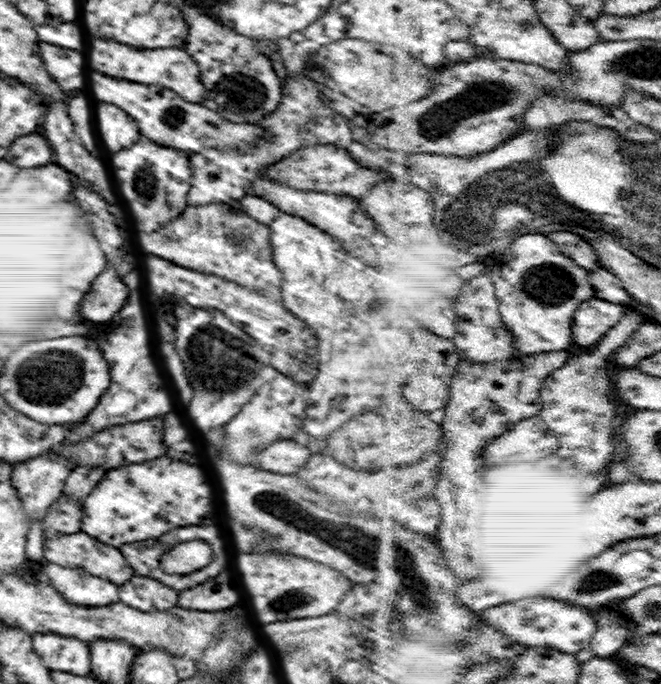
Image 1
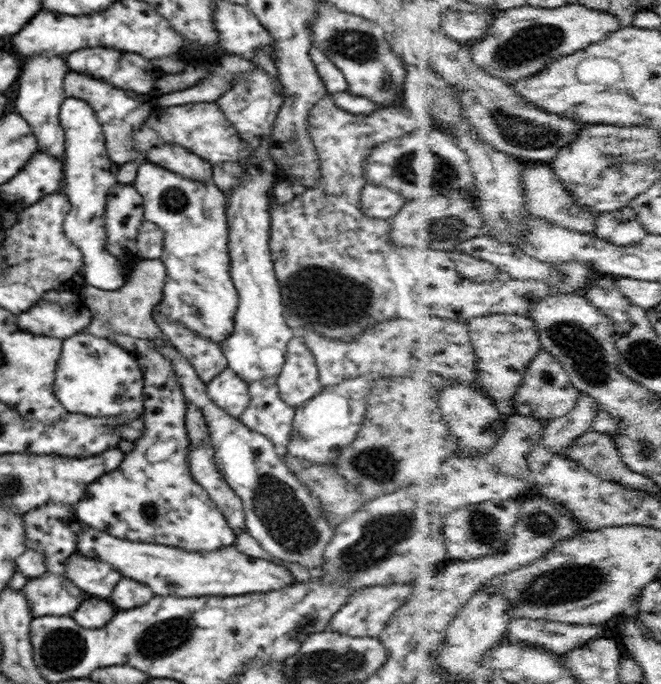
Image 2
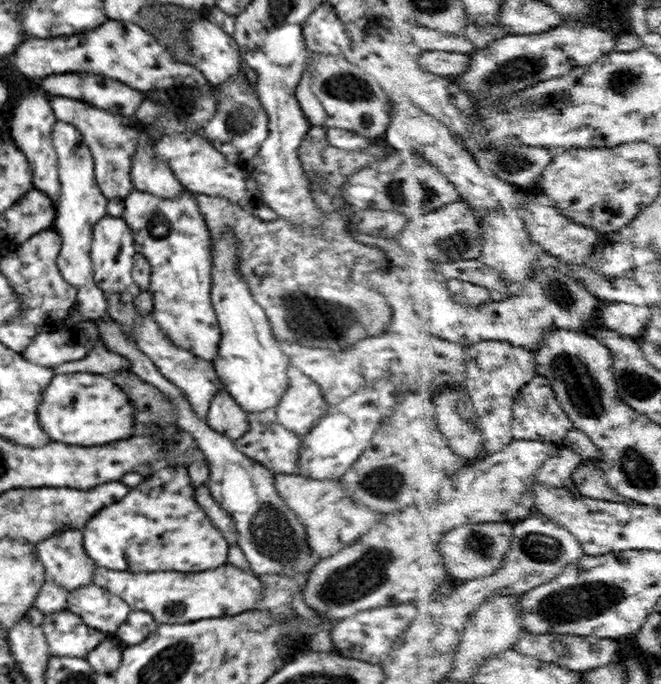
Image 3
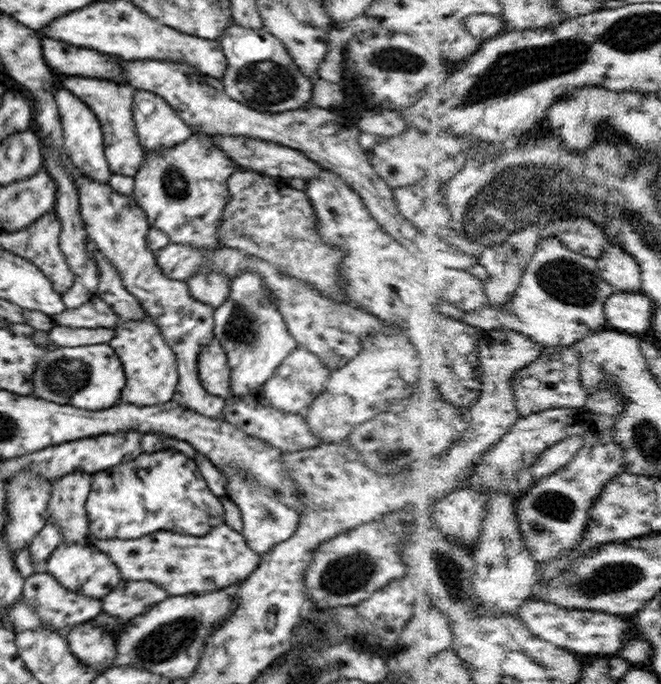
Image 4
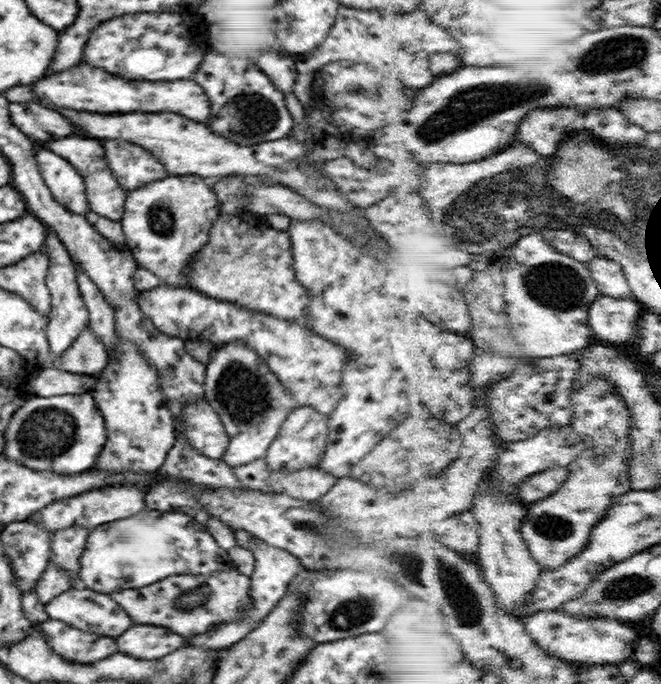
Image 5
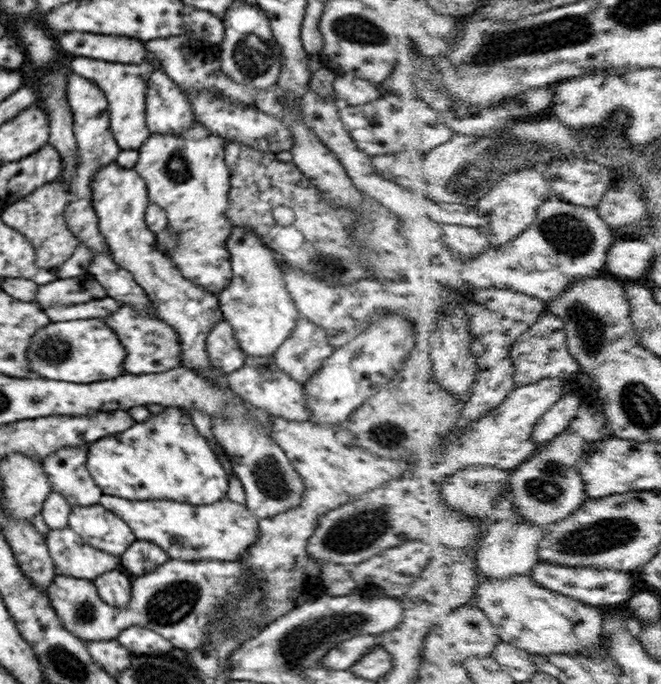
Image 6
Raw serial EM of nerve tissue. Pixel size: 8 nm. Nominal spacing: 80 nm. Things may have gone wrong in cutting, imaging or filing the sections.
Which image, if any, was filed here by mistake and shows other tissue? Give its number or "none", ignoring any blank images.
none

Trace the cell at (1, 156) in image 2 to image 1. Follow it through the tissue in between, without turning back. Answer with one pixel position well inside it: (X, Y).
(29, 151)

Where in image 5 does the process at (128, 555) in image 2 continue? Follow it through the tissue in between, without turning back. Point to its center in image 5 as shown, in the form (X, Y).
(228, 588)

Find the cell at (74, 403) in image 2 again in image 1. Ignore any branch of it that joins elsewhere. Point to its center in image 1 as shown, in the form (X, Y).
(56, 381)

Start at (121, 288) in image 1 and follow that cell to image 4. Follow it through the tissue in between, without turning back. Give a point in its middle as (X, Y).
(96, 314)

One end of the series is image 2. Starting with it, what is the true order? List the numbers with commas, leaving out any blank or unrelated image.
2, 3, 6, 4, 5, 1

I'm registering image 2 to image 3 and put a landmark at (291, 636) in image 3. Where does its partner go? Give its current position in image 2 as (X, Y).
(302, 618)

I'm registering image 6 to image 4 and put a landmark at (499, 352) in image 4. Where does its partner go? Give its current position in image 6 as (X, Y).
(494, 316)

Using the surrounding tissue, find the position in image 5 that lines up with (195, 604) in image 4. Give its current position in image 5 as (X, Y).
(204, 648)

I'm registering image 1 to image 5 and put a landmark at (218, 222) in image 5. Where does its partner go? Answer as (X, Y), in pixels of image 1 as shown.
(196, 202)

